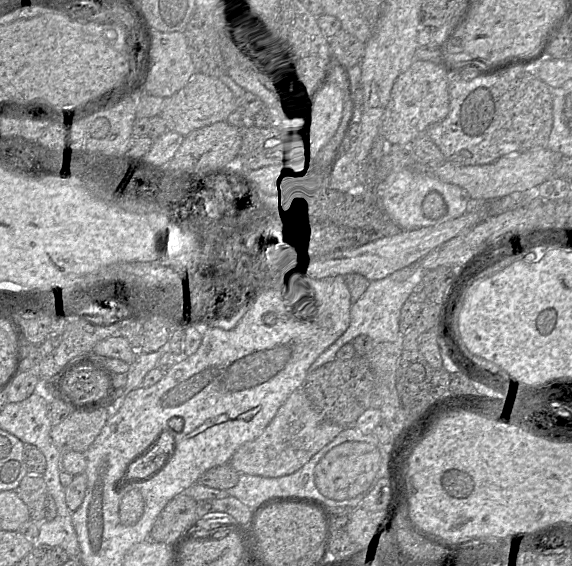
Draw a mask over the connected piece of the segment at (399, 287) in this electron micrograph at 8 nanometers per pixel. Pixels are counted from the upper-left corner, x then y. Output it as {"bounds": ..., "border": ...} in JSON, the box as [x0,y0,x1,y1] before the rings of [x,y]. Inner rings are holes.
{"bounds":[308,262,430,373],"border":[[[417,262],[410,266],[404,267],[391,275],[380,279],[373,280],[369,282],[367,289],[364,293],[354,302],[352,302],[350,309],[350,324],[346,331],[339,336],[325,351],[323,351],[316,360],[308,368],[308,373],[313,372],[320,366],[332,362],[335,360],[337,351],[345,344],[352,342],[354,338],[359,335],[367,335],[374,340],[375,343],[381,342],[400,342],[401,339],[401,323],[400,323],[400,312],[404,302],[411,295],[411,293],[418,287],[421,283],[425,273],[430,271],[425,271],[420,267]]]}

